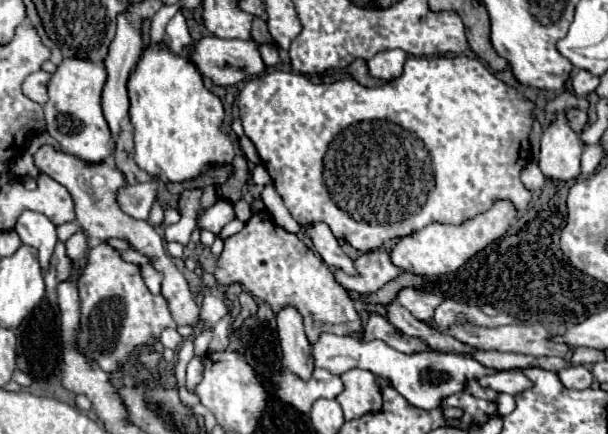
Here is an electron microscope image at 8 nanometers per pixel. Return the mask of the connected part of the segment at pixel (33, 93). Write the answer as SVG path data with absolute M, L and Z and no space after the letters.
M36 71L32 75L26 77L26 81L22 83L22 91L28 99L44 105L48 101L48 93L46 93L46 85L48 85L48 79L50 79L50 73L44 73L44 71Z

